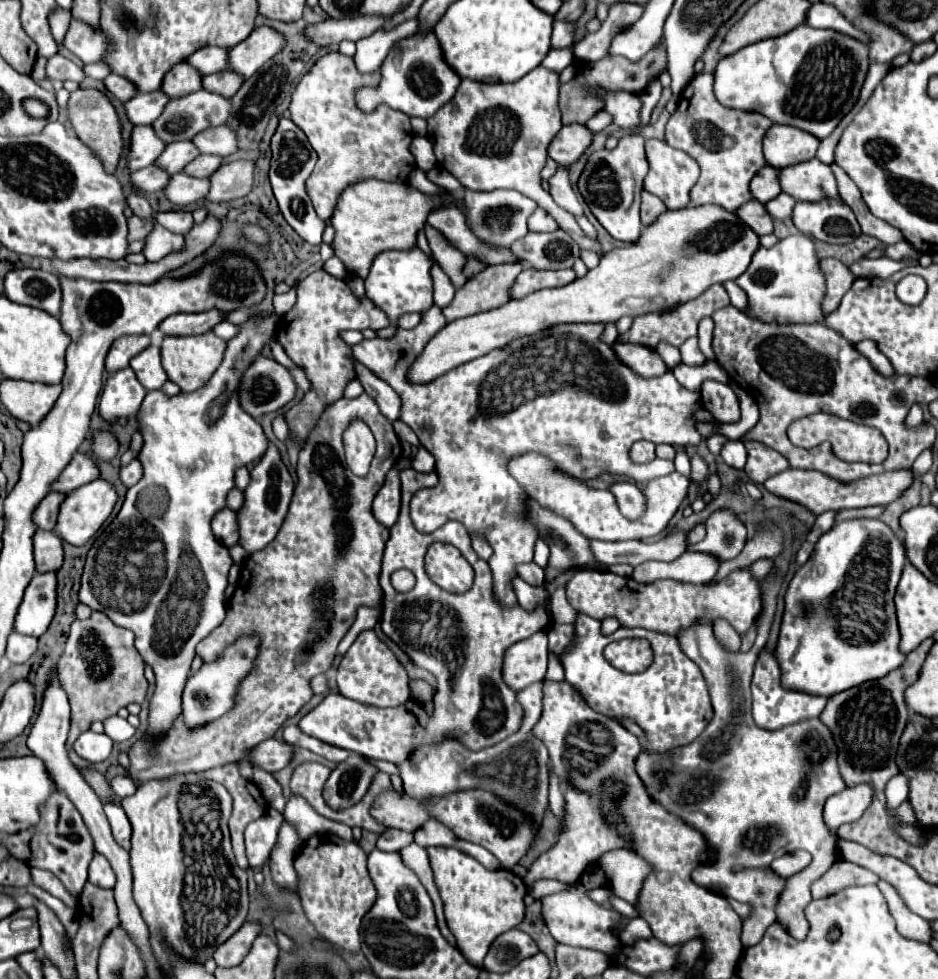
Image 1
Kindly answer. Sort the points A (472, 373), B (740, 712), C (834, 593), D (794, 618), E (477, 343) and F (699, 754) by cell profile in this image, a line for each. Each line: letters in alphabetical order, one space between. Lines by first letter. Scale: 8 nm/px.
A
B F
C D
E

